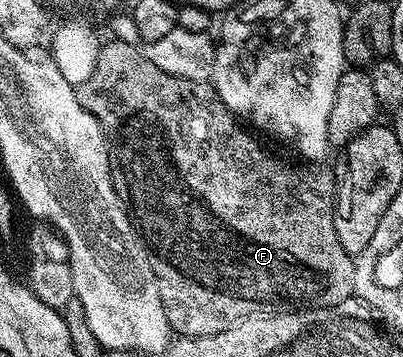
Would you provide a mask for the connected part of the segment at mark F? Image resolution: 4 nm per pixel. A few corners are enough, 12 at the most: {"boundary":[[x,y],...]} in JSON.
{"boundary":[[209,81],[76,87],[175,335],[355,297],[335,175]]}

